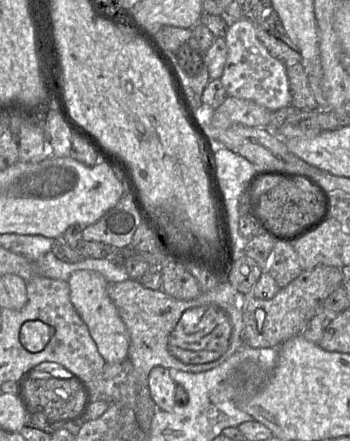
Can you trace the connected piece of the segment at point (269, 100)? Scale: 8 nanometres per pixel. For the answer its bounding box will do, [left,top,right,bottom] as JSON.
[220,18,292,111]

